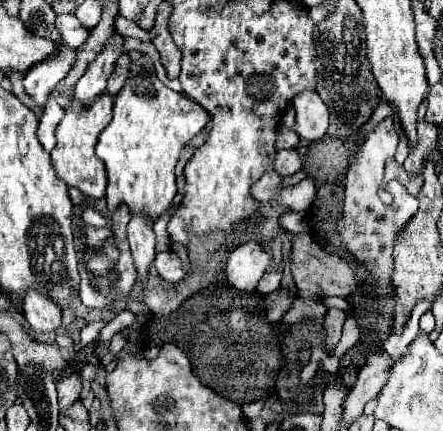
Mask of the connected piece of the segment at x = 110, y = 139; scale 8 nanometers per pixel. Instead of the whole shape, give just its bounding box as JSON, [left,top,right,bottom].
[97,56,209,224]

